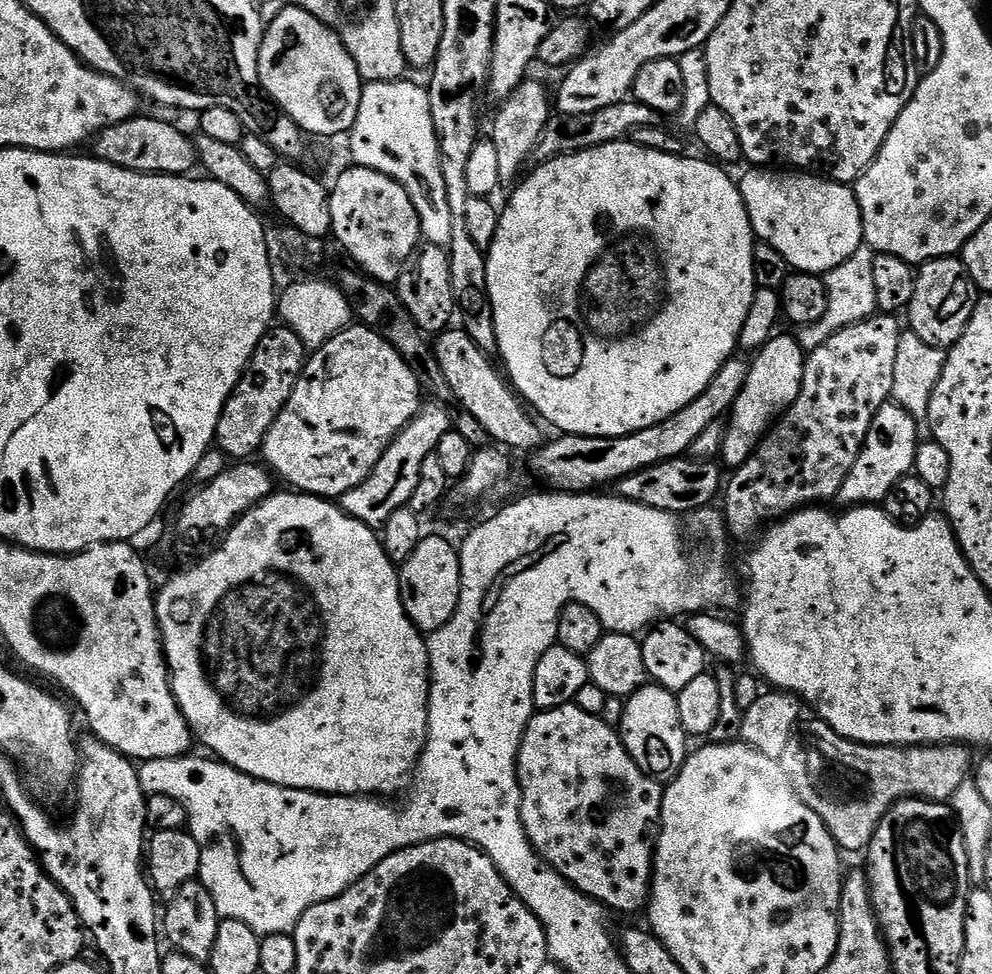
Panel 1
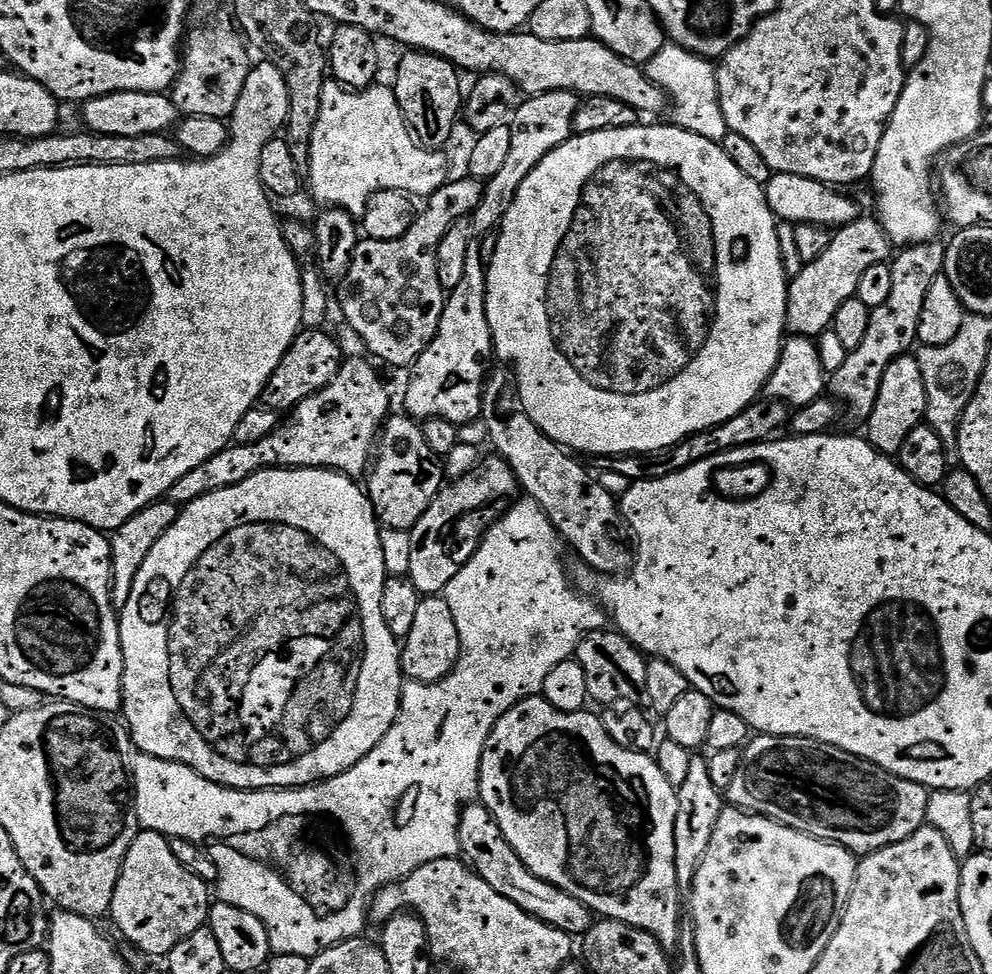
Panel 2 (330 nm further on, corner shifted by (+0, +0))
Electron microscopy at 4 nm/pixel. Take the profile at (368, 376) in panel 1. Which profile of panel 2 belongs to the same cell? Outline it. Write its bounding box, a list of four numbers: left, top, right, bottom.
[167,358,390,506]

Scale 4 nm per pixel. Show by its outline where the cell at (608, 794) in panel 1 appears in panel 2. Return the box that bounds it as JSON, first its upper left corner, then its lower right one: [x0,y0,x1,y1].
[479,695,682,950]

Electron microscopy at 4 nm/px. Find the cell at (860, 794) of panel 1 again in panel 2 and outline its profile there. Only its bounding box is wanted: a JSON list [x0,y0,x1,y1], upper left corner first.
[726,734,929,854]

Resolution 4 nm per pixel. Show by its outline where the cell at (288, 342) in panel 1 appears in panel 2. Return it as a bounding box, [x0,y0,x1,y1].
[259,330,346,414]

